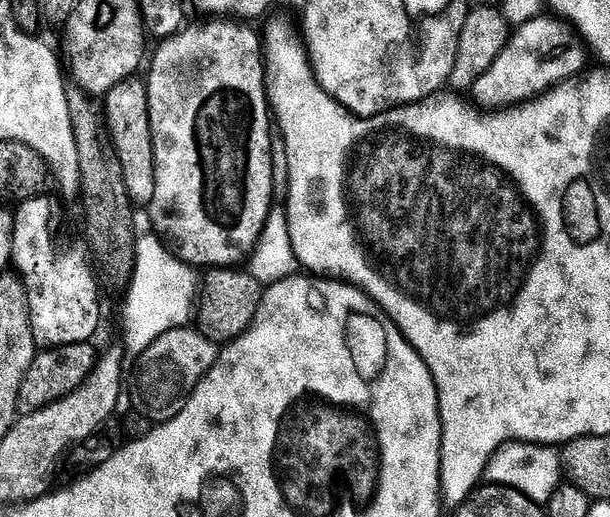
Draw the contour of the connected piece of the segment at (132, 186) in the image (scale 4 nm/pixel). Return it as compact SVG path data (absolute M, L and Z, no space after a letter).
M134 78L116 85L105 95L104 102L106 102L109 112L124 126L124 136L118 144L116 142L116 151L122 163L122 176L125 178L130 199L137 207L140 207L155 203L155 192L159 181L158 156L156 150L154 152L150 104L148 102L149 85L144 80L143 83L138 79Z

